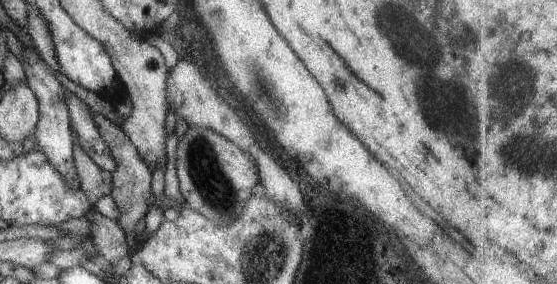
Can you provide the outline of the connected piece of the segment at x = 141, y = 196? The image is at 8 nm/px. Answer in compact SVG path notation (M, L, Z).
M91 111L91 119L94 121L99 135L101 135L104 144L109 148L109 153L116 163L113 171L110 173L112 177L112 188L109 194L117 206L117 223L122 227L125 237L127 237L127 245L130 248L133 241L139 238L134 234L135 223L141 217L145 217L150 207L150 196L152 194L149 190L149 182L152 171L140 158L135 146L128 140L125 132L119 126L110 122L107 118L101 116L101 114L97 114L97 112Z

